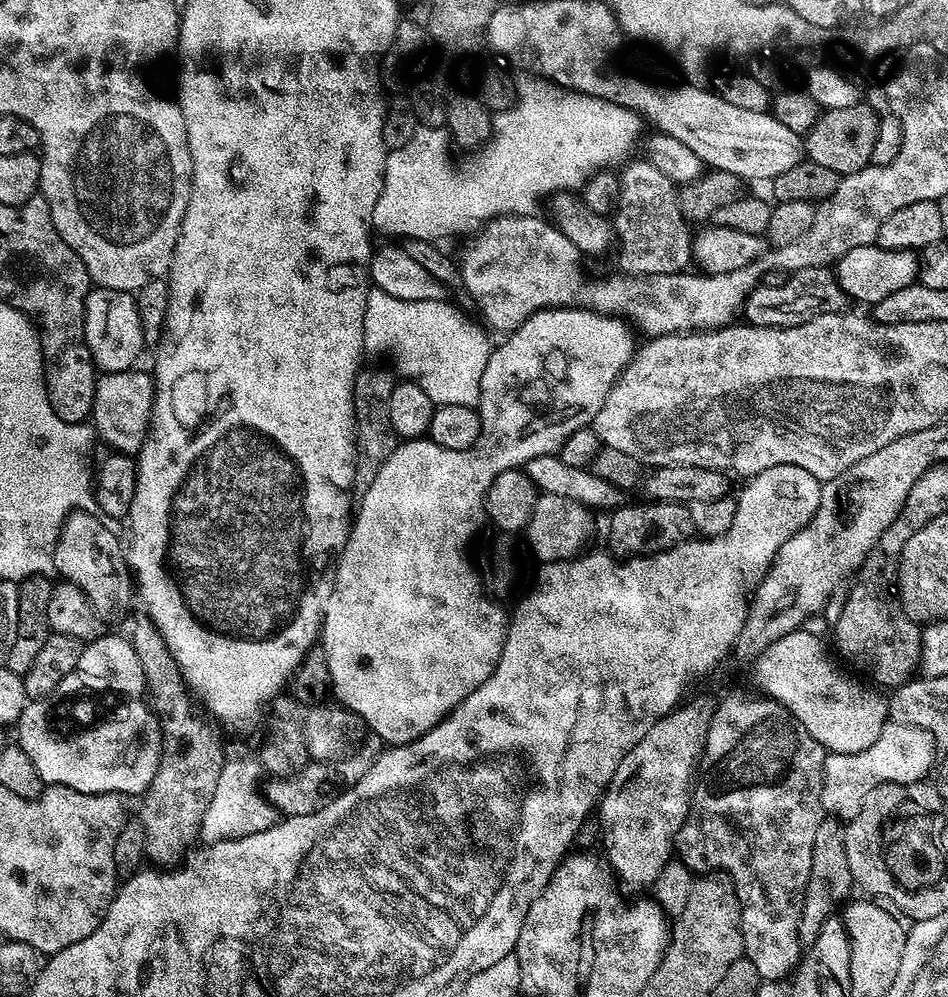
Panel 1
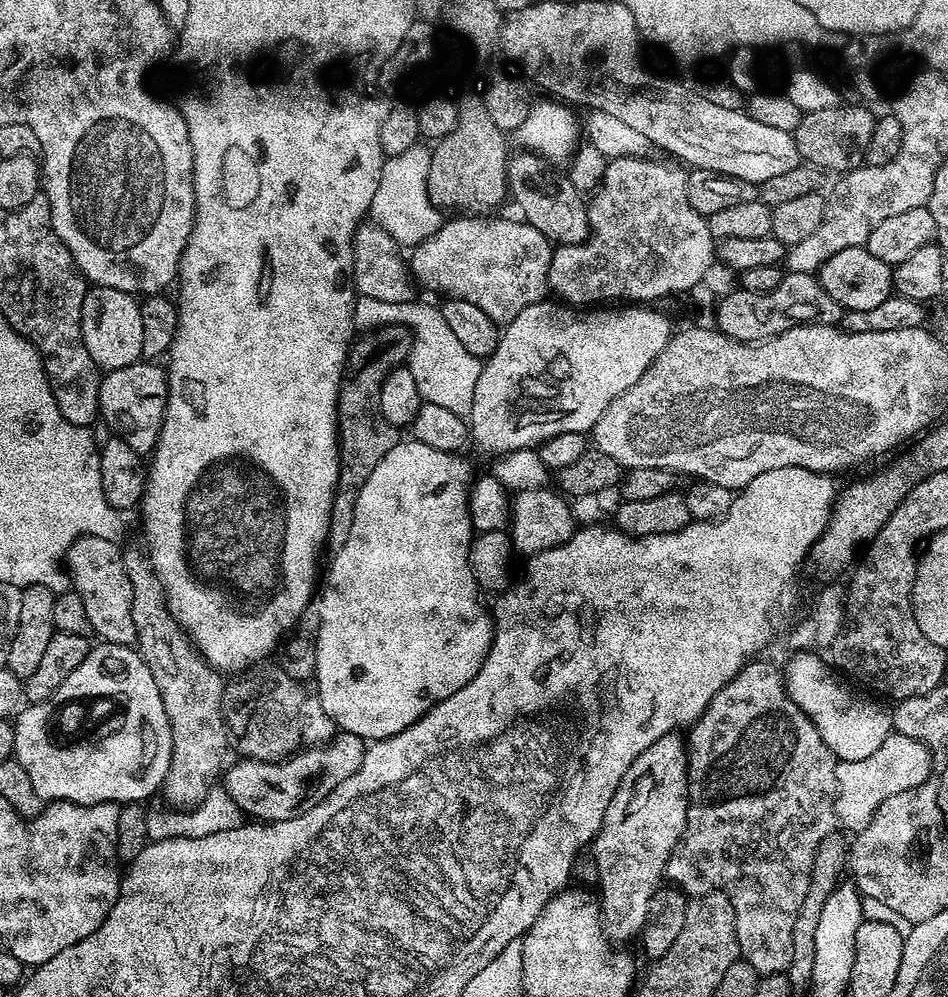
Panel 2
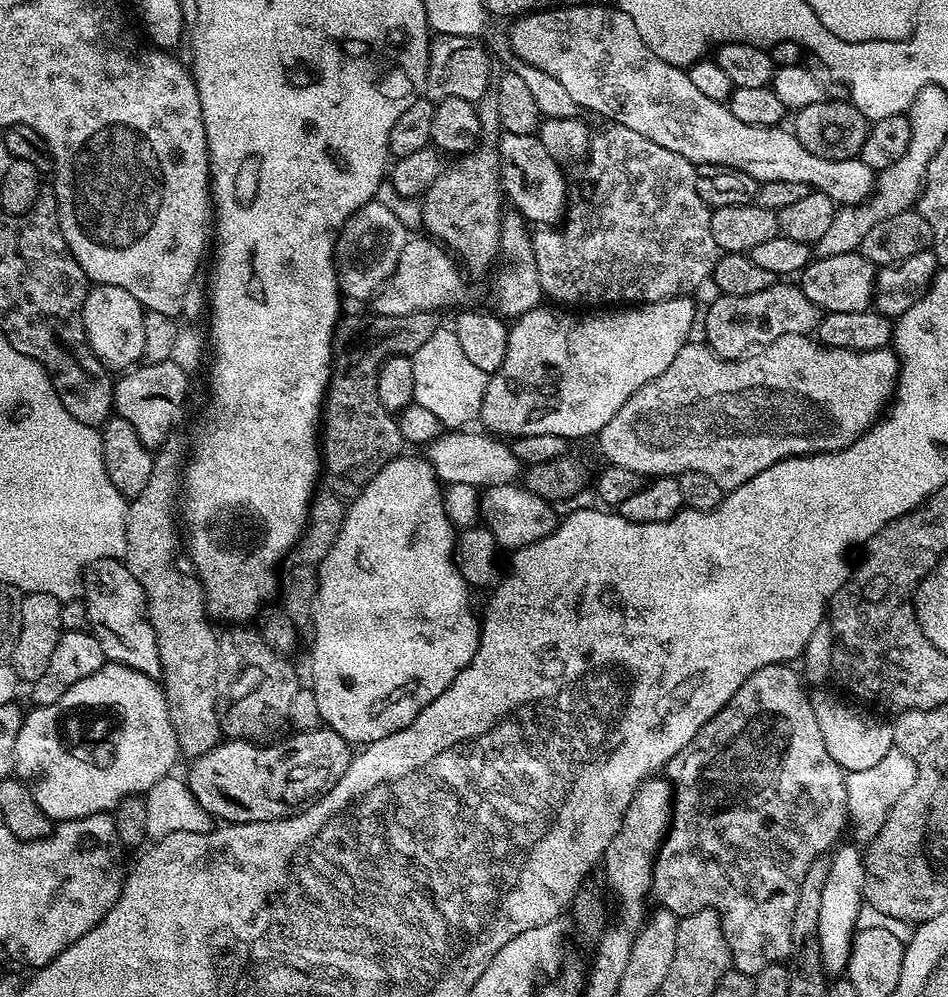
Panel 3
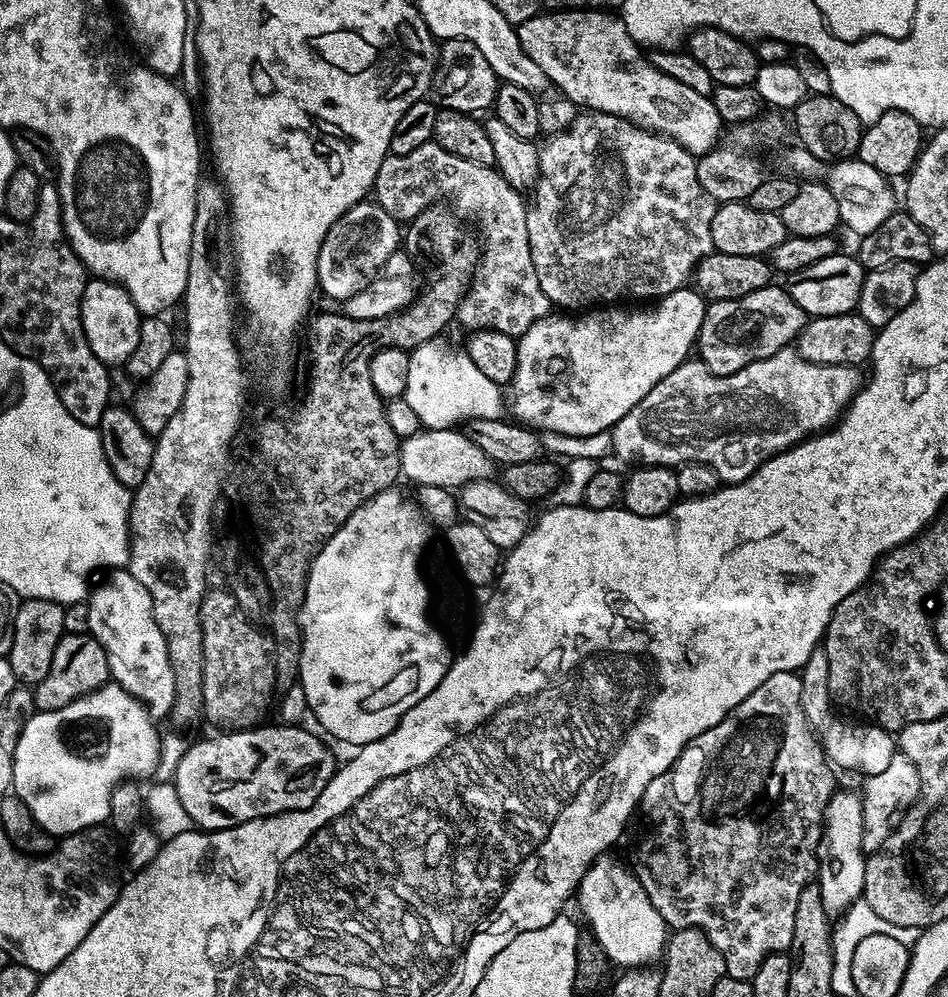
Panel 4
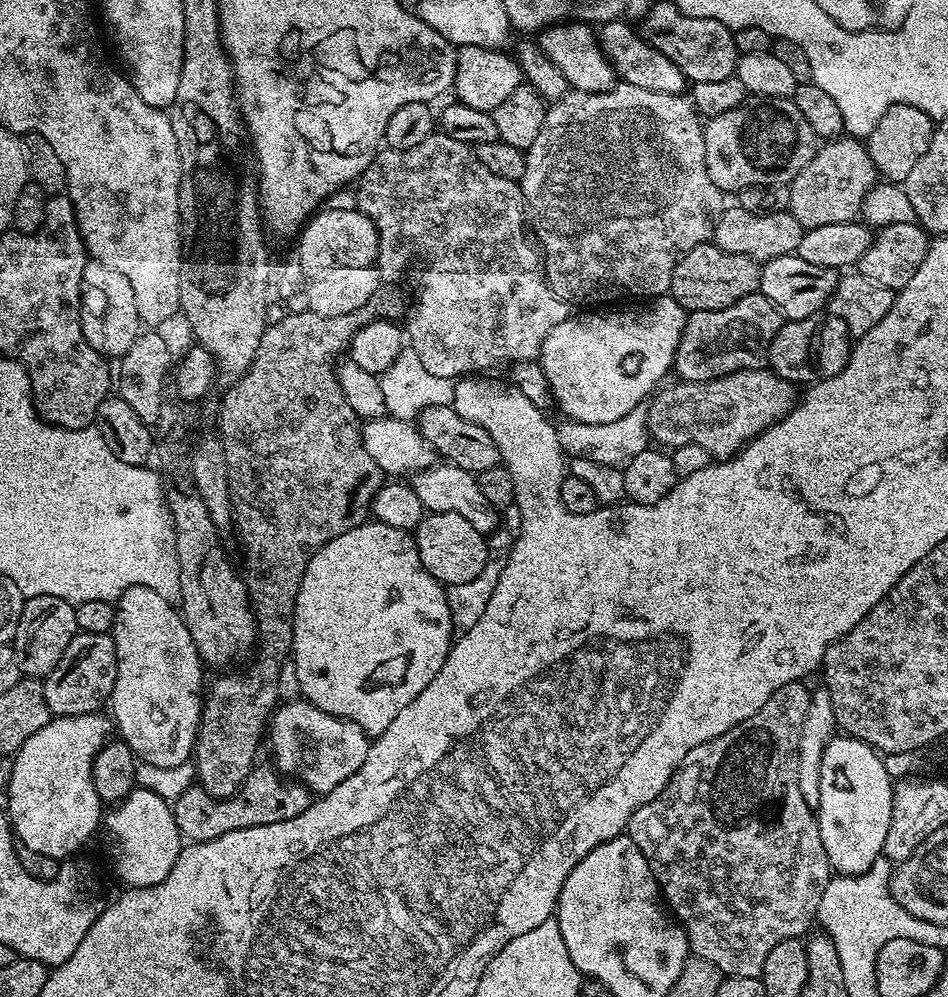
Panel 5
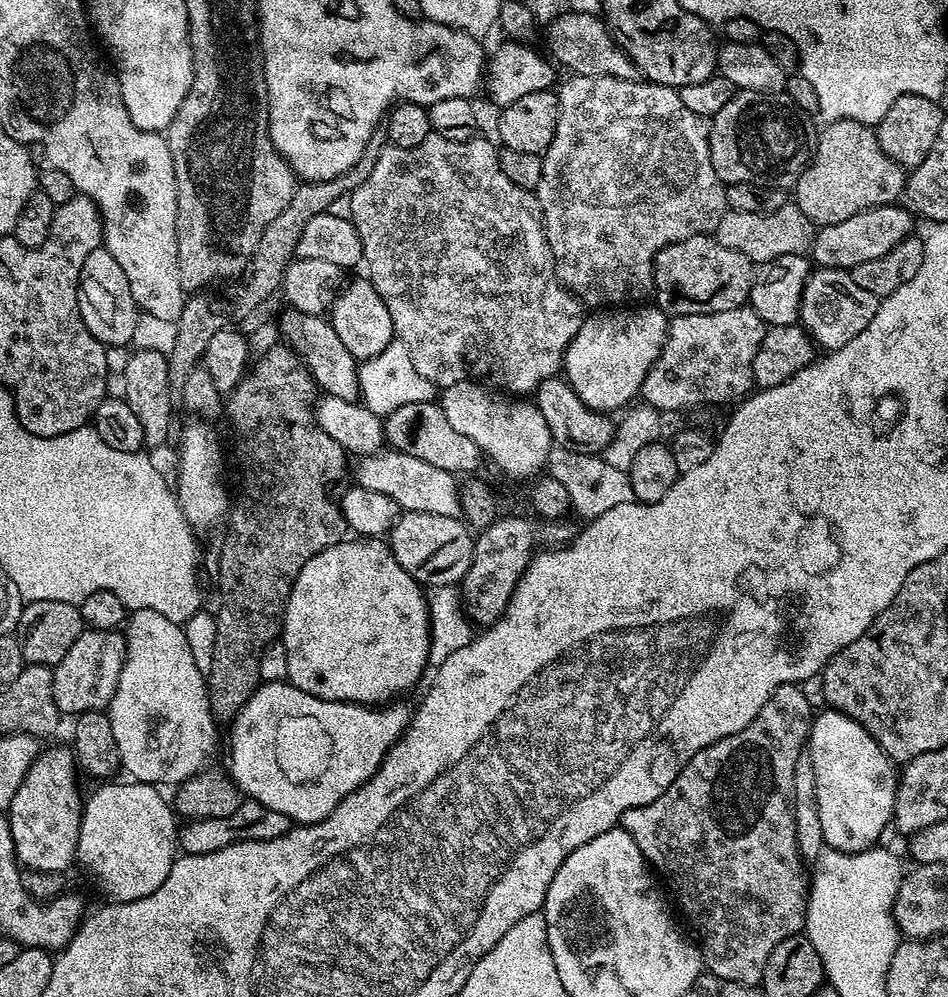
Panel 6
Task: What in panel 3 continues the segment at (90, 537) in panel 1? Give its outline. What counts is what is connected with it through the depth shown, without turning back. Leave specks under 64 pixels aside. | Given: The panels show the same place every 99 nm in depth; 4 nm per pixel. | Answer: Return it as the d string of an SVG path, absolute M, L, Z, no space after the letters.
M109 558L95 561L83 577L82 596L88 606L88 623L92 635L97 636L101 644L107 646L111 651L113 648L114 651L120 652L120 656L118 656L119 663L126 664L147 676L159 677L158 642L146 615L144 591L138 582L138 578L134 578L134 574L130 574L130 570L125 566L123 559Z

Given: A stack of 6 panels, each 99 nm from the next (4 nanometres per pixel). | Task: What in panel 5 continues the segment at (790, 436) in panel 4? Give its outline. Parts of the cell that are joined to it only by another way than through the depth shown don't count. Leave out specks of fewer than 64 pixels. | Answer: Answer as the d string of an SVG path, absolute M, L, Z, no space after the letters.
M763 367L744 368L741 372L731 372L729 376L701 384L675 383L669 388L661 387L651 397L649 437L668 450L691 444L702 446L717 461L731 460L748 441L782 419L798 400L797 385Z

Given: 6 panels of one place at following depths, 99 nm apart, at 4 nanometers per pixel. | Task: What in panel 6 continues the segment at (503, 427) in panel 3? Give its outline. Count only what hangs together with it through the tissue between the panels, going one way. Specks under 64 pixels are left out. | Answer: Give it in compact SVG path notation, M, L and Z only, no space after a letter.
M628 306L623 310L596 310L593 314L585 315L582 326L578 334L570 342L570 346L564 355L562 365L563 379L568 381L568 385L596 412L605 414L615 413L615 408L631 405L632 399L640 396L640 388L644 385L646 374L650 366L656 364L660 357L660 351L664 345L664 339L668 336L669 317L664 315L661 308L649 306Z

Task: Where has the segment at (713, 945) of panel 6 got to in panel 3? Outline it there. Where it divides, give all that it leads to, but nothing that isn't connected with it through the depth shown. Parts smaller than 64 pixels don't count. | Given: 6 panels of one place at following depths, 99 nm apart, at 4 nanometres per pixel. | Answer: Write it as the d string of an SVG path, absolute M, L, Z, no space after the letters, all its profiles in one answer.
M766 666L750 674L750 678L746 678L746 682L734 694L734 698L726 702L724 709L700 727L695 738L685 746L688 756L684 756L684 768L680 768L680 780L676 786L680 790L680 796L674 800L671 825L660 847L655 851L652 864L651 895L656 896L655 903L661 908L668 908L679 918L694 915L707 908L715 912L719 916L725 941L732 951L731 967L753 978L762 970L766 970L766 966L787 961L791 957L792 919L794 906L798 906L798 890L802 886L802 878L806 878L806 870L810 870L813 862L821 859L841 839L840 831L844 828L844 820L846 824L846 813L849 811L845 773L840 765L834 762L834 758L830 758L826 742L822 738L822 730L818 726L816 712L812 708L812 700L800 689L800 684L802 685L801 673L797 669L795 672L792 666Z

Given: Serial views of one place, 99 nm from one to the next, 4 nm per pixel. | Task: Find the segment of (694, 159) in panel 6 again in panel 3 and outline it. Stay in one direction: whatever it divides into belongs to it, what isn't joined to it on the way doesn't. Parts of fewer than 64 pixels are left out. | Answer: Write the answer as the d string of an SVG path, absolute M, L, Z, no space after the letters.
M609 123L608 128L604 128L600 133L593 135L590 140L590 147L587 150L586 162L588 162L588 180L592 183L592 212L588 212L584 216L584 225L580 228L580 233L576 236L576 228L572 224L568 224L565 228L560 228L561 226L548 226L543 230L536 230L532 232L532 253L536 259L536 269L538 270L538 278L540 279L540 290L545 297L548 296L549 301L555 302L560 306L580 306L576 304L592 304L588 306L616 306L621 302L631 302L633 305L639 306L641 304L653 304L659 300L670 300L673 296L683 296L687 297L688 292L692 292L695 288L700 288L705 283L709 283L712 271L716 265L718 257L721 255L721 250L718 245L714 242L714 234L710 234L710 218L712 217L712 209L709 208L708 204L700 197L698 194L698 186L696 185L696 170L697 165L691 164L686 158L682 158L682 154L674 154L674 150L666 150L666 146L658 146L658 142L650 142L650 138L642 138L642 134L638 134L634 130L630 130L626 126L621 124Z

